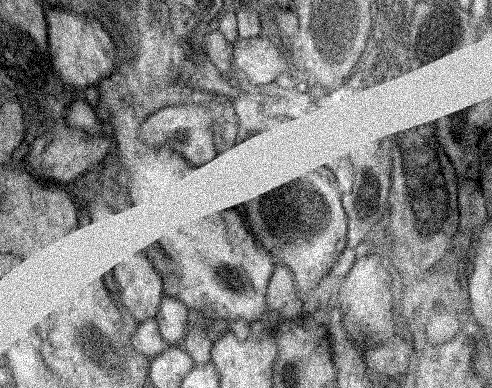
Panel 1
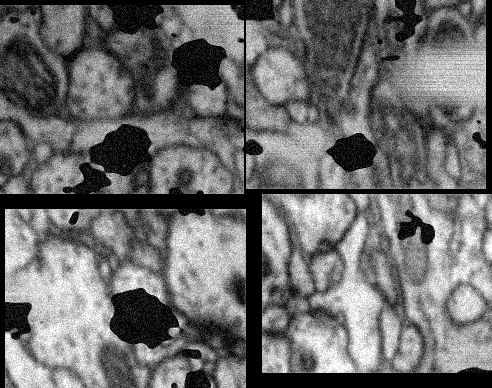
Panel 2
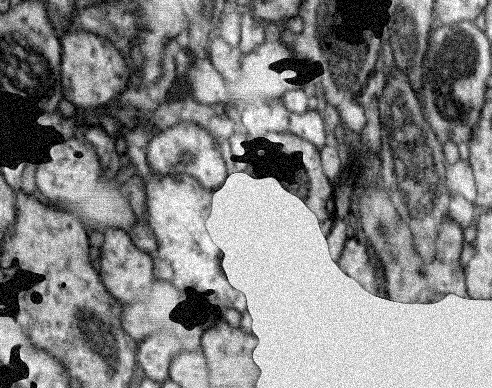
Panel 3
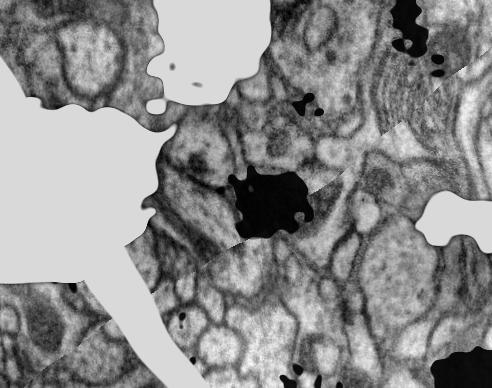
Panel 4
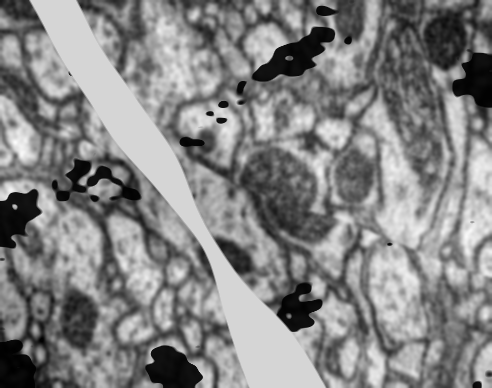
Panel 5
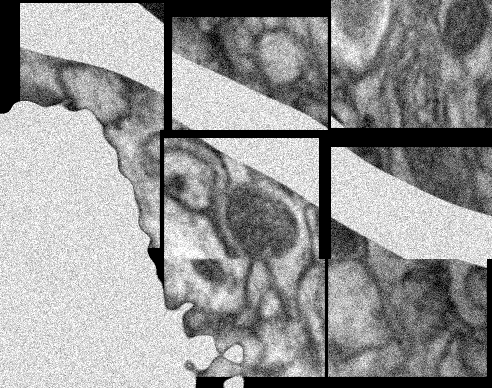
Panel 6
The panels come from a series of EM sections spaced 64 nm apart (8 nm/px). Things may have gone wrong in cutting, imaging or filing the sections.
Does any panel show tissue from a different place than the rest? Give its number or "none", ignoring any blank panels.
none

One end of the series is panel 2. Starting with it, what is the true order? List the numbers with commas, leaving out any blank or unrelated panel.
2, 3, 1, 6, 5, 4

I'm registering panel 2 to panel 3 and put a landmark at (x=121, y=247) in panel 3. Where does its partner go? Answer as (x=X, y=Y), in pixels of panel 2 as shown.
(x=134, y=272)

